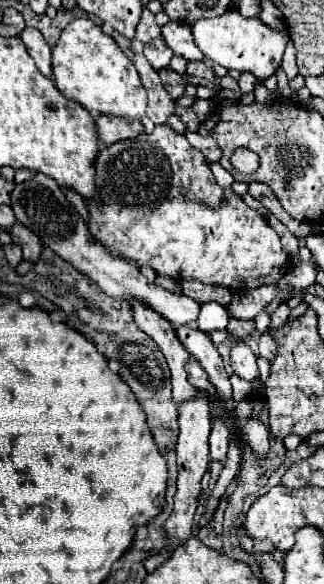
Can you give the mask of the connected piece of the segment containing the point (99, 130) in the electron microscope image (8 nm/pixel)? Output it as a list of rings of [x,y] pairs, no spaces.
[[[100,114],[96,118],[96,134],[102,146],[114,144],[116,140],[138,136],[140,130],[142,130],[142,124],[138,120],[128,122],[128,120],[120,120],[118,116],[108,116],[108,114]]]

